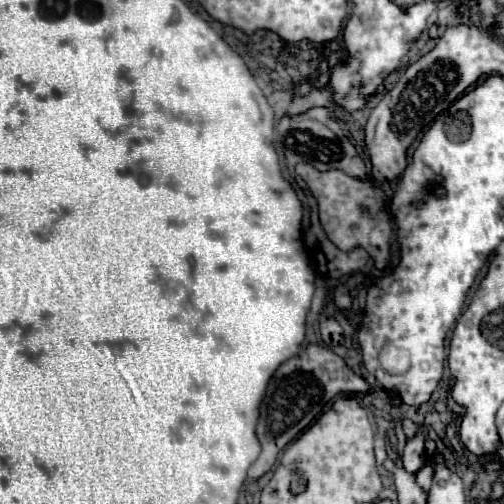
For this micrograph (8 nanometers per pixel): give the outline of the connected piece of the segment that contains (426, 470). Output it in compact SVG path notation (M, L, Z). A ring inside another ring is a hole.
M425 460L425 464L415 472L415 478L417 478L417 484L421 488L429 488L431 486L431 480L433 480L433 466L431 466L431 460Z

